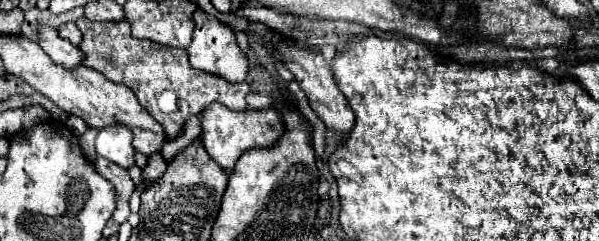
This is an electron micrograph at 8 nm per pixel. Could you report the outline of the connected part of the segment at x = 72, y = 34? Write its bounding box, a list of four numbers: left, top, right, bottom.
[58,24,82,46]

